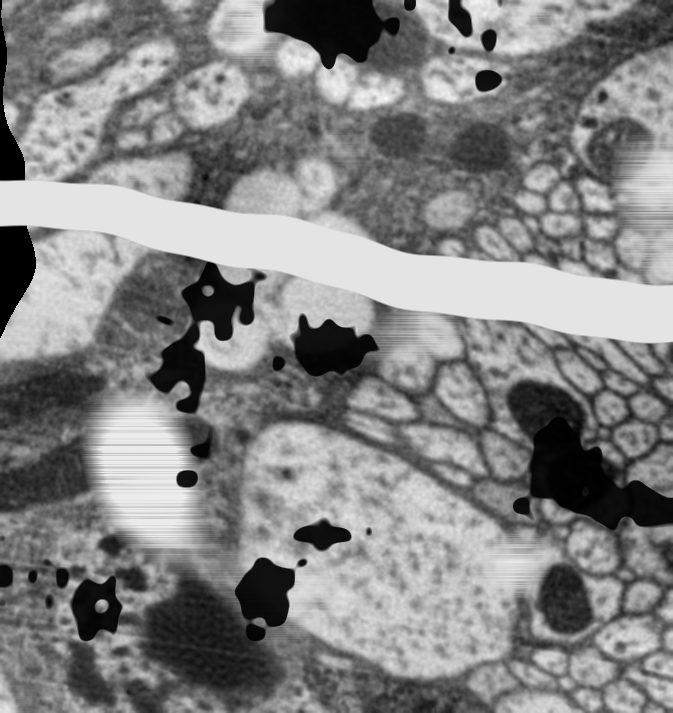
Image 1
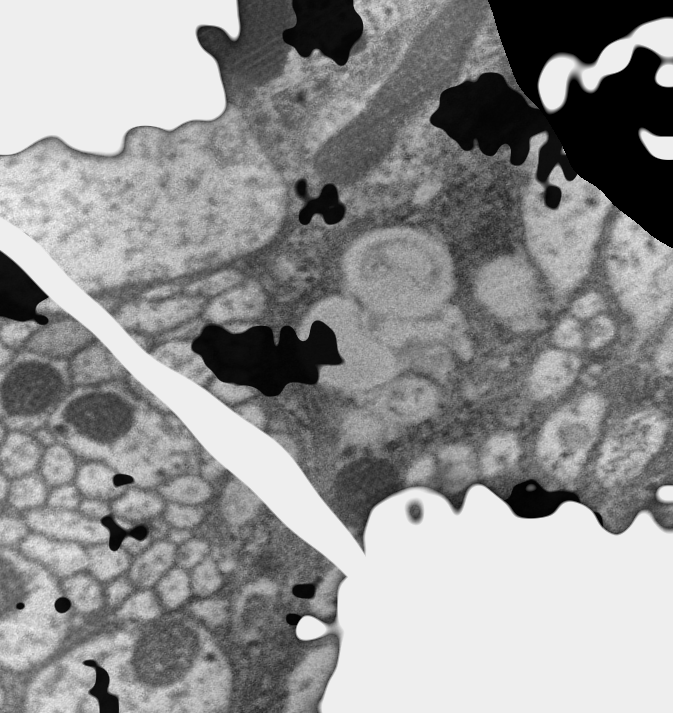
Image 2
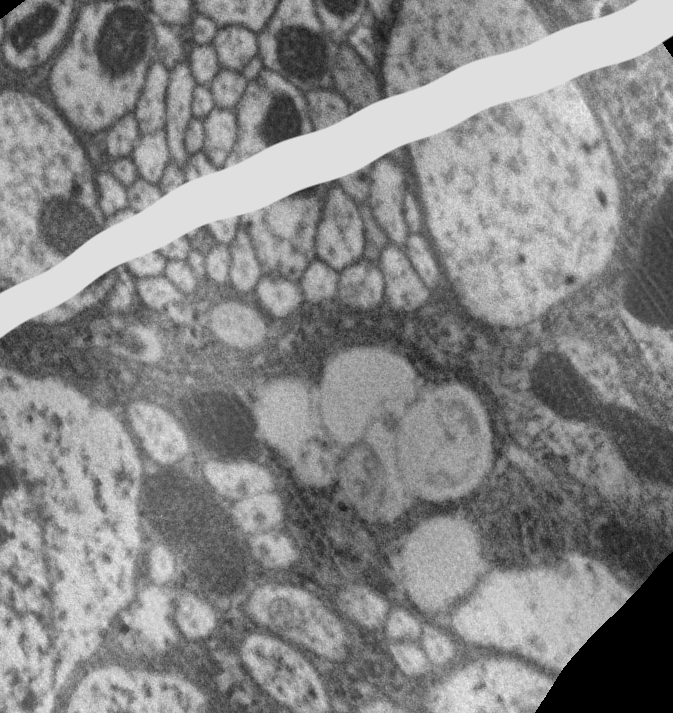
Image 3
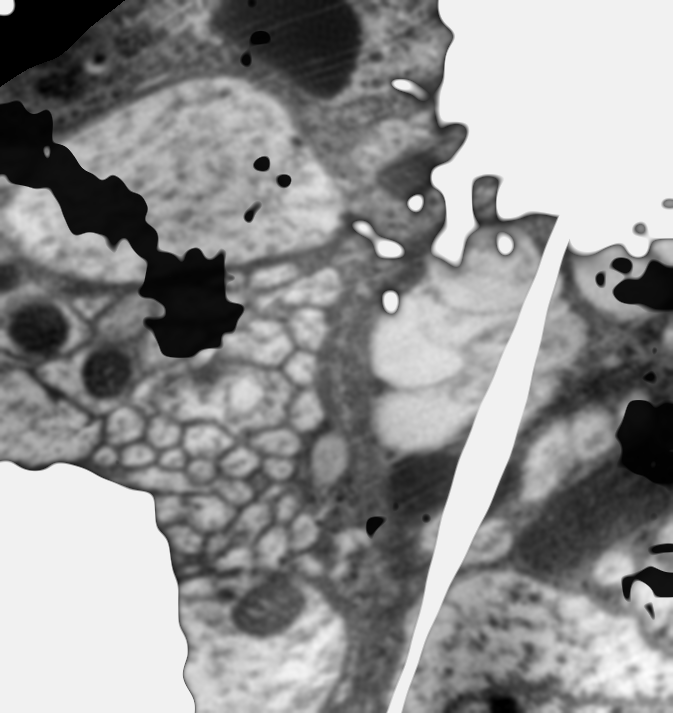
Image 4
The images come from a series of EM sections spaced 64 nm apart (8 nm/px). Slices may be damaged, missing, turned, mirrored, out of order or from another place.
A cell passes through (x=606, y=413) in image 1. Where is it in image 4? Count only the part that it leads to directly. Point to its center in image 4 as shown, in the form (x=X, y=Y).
(x=163, y=434)

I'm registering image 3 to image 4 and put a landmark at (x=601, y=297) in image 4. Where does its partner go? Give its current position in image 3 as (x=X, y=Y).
(x=418, y=542)

